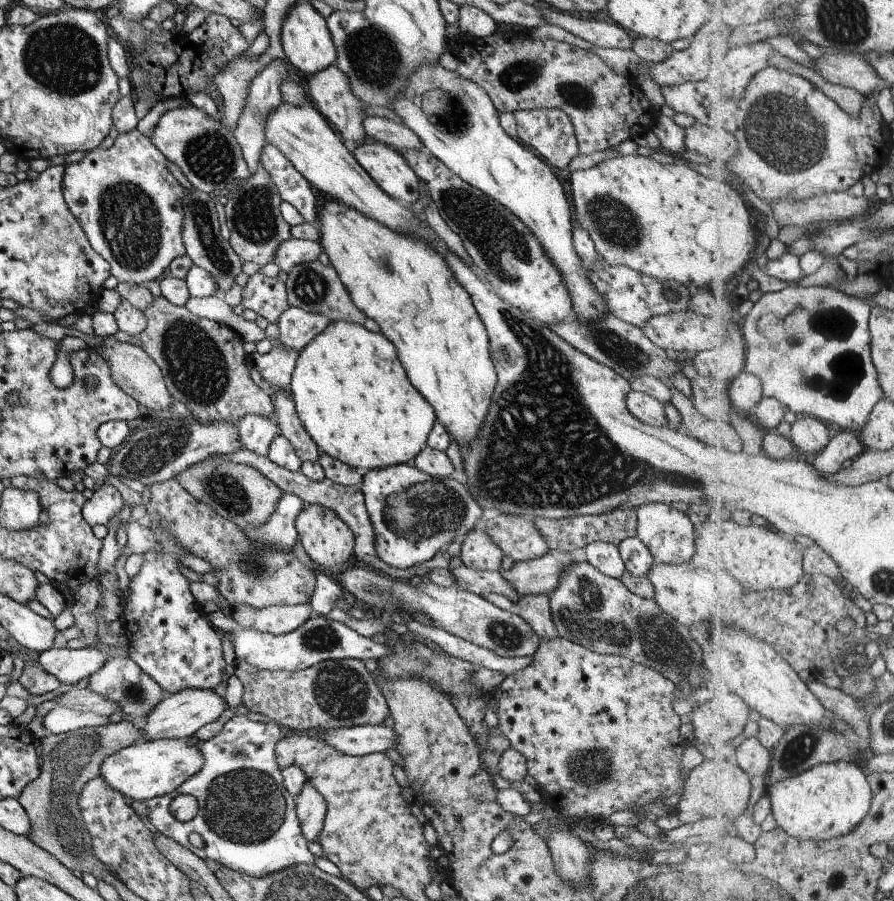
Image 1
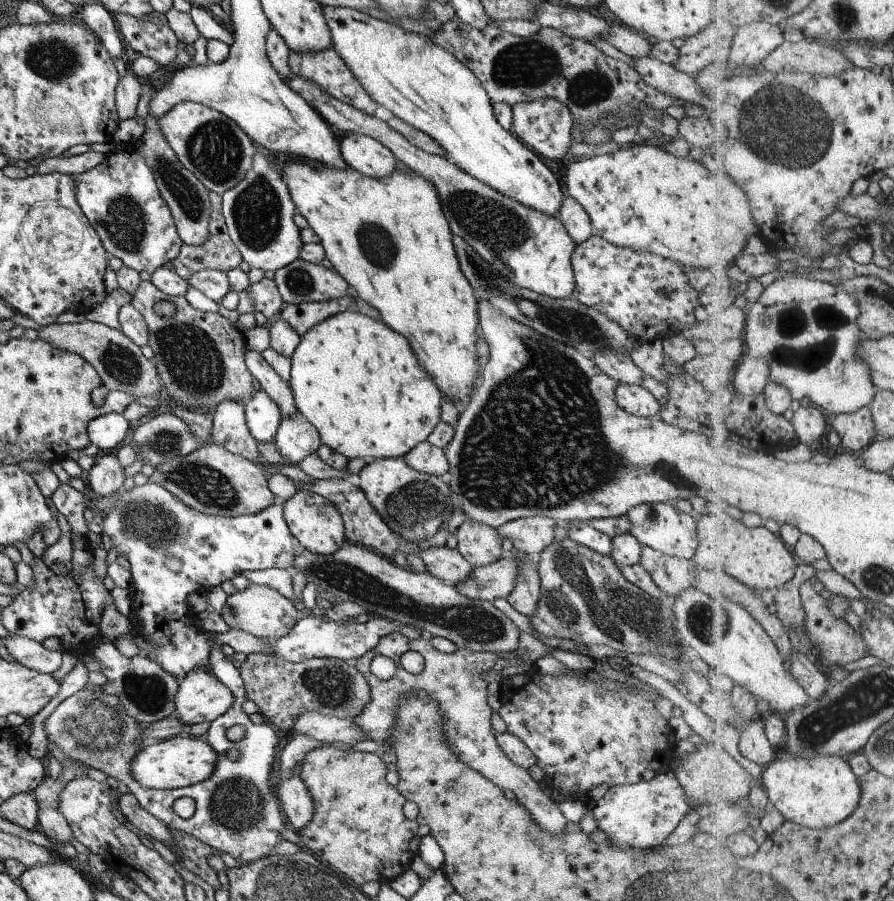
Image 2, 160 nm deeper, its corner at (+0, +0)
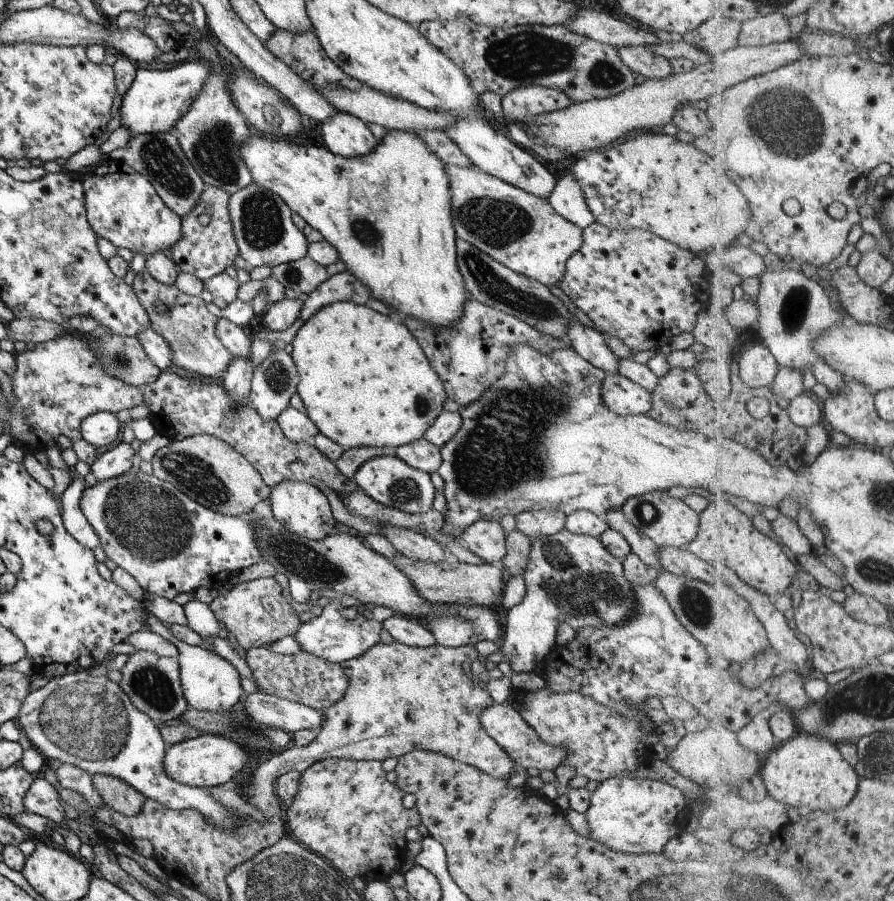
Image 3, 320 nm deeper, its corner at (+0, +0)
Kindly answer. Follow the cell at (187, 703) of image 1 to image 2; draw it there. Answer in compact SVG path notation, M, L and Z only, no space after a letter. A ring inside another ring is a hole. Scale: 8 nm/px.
M204 669L191 670L178 682L174 697L174 713L186 728L215 721L233 703L231 692Z

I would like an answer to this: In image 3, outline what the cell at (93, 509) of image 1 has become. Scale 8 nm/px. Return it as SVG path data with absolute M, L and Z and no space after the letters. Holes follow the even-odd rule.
M121 441L96 458L90 464L90 471L97 481L115 478L131 470L131 460L133 460L133 449L129 443Z

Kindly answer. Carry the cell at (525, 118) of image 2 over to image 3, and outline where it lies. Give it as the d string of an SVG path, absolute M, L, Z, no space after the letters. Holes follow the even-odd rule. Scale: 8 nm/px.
M541 85L517 87L500 97L502 116L513 124L517 121L532 123L538 114L561 110L569 104L565 93Z

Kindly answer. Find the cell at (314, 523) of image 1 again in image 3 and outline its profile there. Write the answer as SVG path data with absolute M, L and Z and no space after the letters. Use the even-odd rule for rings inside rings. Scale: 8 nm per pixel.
M281 481L270 488L268 494L272 516L277 519L289 532L301 538L319 540L333 533L335 519L329 511L327 499L316 486L303 481Z

